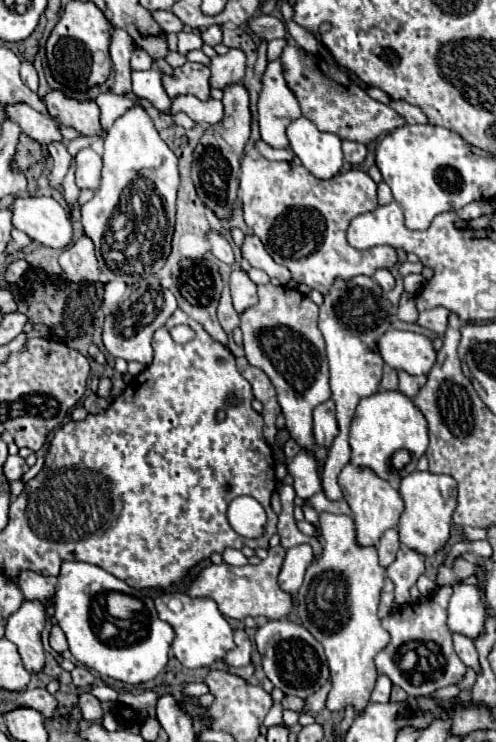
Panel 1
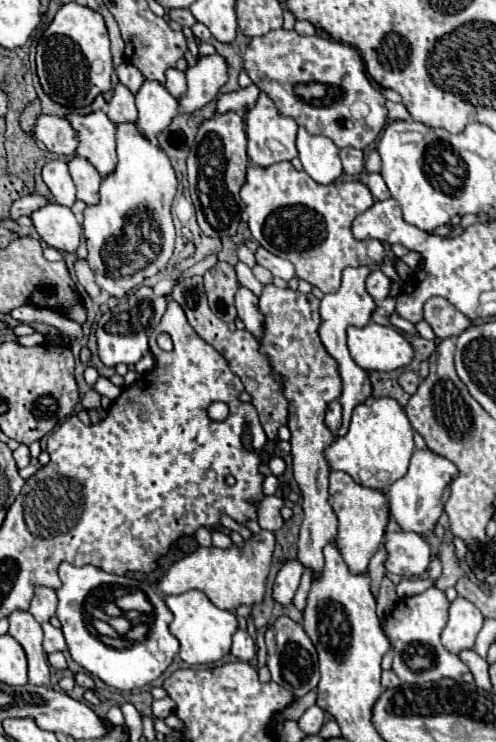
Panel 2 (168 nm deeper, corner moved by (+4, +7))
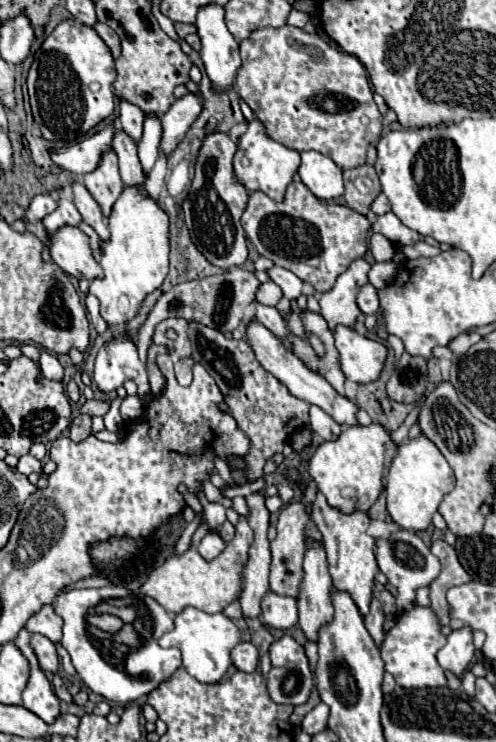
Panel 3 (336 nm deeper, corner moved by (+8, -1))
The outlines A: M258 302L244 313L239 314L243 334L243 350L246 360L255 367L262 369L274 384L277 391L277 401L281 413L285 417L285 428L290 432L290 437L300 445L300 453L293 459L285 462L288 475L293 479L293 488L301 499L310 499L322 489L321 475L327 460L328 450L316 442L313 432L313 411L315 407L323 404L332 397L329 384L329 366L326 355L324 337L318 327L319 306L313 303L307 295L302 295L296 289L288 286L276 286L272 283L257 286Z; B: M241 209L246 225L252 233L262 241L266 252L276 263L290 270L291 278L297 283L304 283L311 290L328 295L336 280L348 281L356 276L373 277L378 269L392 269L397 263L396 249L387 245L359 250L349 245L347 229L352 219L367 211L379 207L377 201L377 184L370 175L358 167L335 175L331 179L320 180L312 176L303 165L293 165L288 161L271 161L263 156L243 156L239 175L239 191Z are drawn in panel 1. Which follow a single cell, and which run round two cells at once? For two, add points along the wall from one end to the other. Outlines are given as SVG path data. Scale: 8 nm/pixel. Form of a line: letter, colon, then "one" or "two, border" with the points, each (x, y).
A: two, border (302, 450), (306, 451), (313, 458), (320, 476)
B: one

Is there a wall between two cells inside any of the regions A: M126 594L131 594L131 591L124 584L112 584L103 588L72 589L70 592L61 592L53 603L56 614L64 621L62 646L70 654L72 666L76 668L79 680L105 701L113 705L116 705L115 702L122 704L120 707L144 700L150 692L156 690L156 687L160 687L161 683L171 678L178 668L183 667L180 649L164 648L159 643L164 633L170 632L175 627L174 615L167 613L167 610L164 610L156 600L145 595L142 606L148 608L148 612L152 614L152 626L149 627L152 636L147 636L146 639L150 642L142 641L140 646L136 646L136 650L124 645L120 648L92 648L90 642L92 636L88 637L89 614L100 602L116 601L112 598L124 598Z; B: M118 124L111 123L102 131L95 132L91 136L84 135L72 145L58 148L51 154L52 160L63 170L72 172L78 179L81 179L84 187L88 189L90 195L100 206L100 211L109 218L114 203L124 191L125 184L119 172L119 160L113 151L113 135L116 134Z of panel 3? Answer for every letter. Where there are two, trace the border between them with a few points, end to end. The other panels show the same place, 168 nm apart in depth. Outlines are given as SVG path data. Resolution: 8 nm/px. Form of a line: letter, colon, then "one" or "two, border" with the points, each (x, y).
A: one
B: two, border (112, 149), (107, 149), (100, 156), (99, 164), (81, 179)

